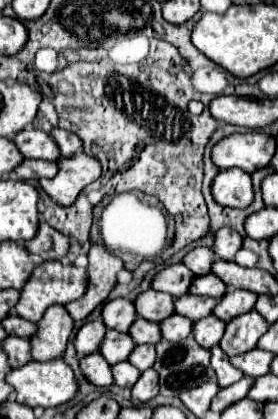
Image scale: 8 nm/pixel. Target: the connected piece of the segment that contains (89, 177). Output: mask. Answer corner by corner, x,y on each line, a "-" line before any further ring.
80,153
76,159
64,159
60,157
60,171
54,179
40,179
40,187
62,207
70,207
82,189
96,181
102,173
100,163
86,155

